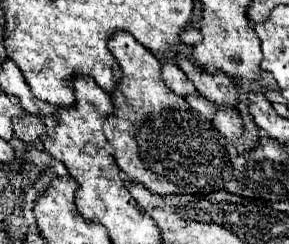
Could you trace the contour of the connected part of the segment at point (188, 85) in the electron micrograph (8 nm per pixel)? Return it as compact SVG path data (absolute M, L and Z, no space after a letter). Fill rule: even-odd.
M166 60L164 64L162 64L162 78L164 78L164 82L166 82L166 86L170 88L170 90L174 90L176 94L180 94L182 98L186 98L186 96L200 96L200 92L196 90L196 86L194 86L194 82L172 62L172 60Z

